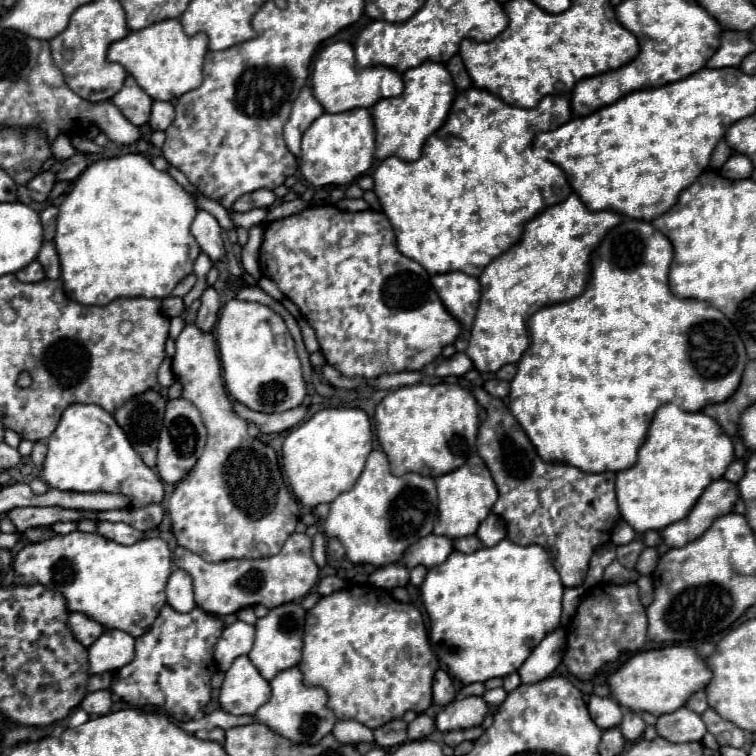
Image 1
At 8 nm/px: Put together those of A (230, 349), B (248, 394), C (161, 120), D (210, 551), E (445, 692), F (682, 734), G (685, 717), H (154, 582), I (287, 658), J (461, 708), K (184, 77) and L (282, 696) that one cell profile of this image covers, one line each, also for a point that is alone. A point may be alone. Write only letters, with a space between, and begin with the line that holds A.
A B
C
D
E
F G
H
I
J
K
L

